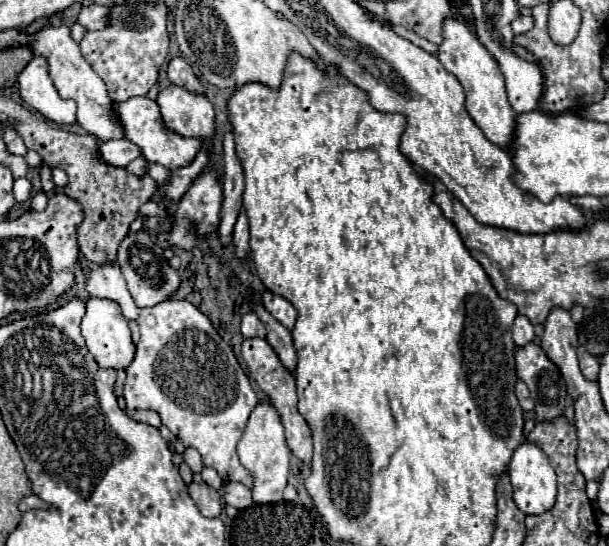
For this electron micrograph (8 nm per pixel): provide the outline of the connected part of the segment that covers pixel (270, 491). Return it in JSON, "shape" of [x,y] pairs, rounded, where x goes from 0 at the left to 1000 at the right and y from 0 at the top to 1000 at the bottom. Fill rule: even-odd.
{"shape":[[[443,734],[424,738],[414,753],[404,789],[391,811],[391,833],[397,852],[414,870],[414,914],[417,921],[453,921],[463,918],[463,899],[473,877],[473,837],[476,822],[466,804],[466,782],[460,775],[456,753],[447,745]]]}

